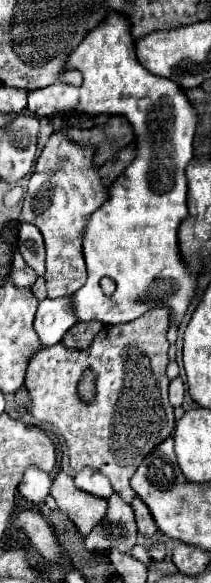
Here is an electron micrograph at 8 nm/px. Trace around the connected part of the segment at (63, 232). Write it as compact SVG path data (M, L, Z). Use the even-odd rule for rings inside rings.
M65 126L55 132L45 144L35 172L31 174L23 200L23 220L39 228L47 248L47 298L71 296L87 280L87 270L81 254L81 232L89 216L107 200L97 168L93 166L95 148L77 146L65 138Z

